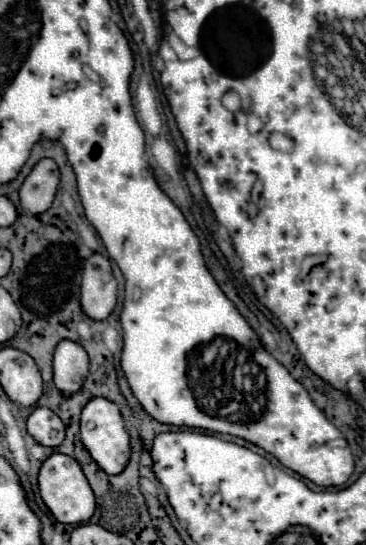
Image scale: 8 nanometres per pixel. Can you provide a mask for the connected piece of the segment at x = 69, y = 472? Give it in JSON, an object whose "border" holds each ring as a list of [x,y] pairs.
{"border":[[[61,452],[51,454],[39,472],[39,492],[47,508],[53,512],[53,516],[63,524],[79,524],[89,522],[89,518],[95,512],[95,496],[93,490],[79,466],[79,462],[71,456],[65,456]]]}

